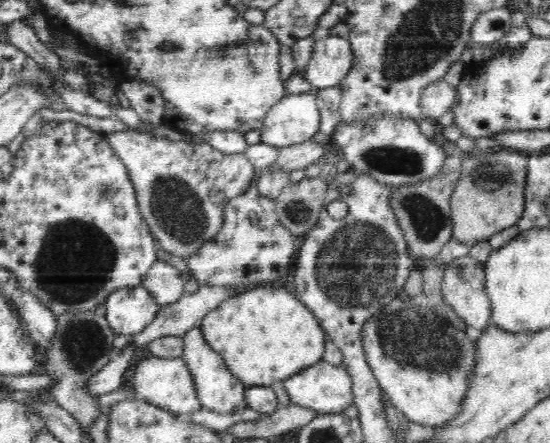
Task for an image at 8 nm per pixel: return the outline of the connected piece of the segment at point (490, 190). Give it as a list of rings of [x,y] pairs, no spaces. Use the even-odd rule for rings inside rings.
[[[502,148],[497,151],[485,149],[474,150],[462,159],[459,181],[451,196],[450,210],[453,226],[452,237],[467,247],[473,247],[478,241],[488,241],[495,233],[516,225],[524,212],[524,187],[526,186],[528,156],[520,151]]]

